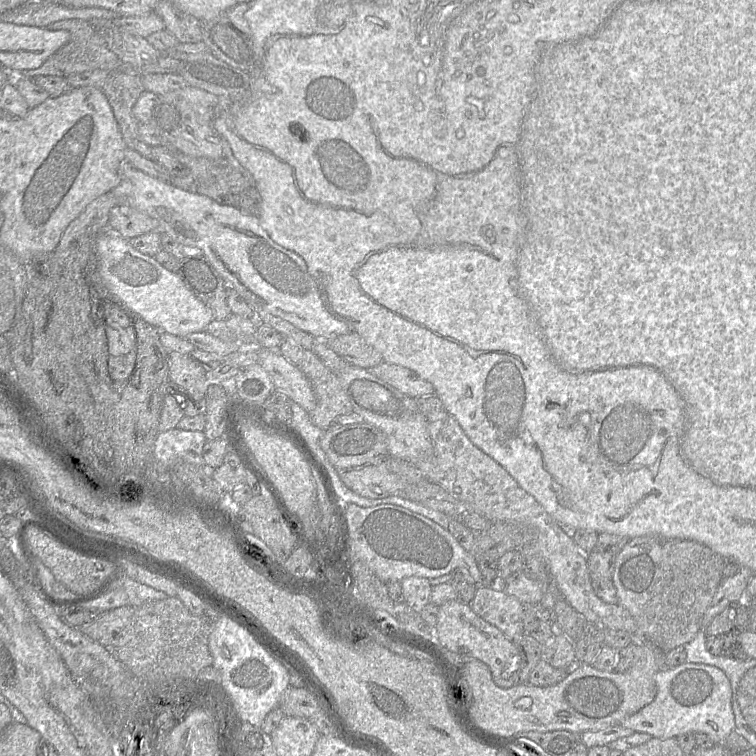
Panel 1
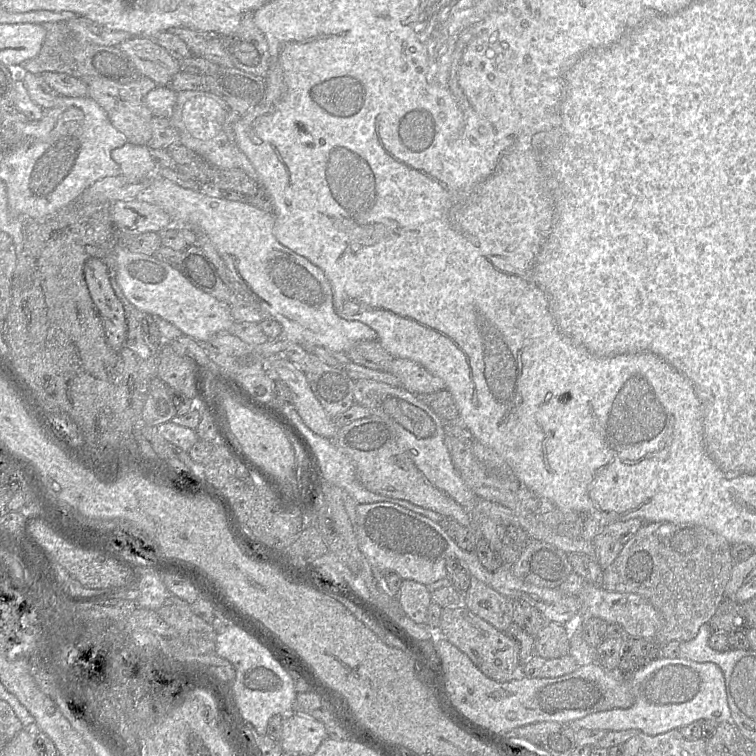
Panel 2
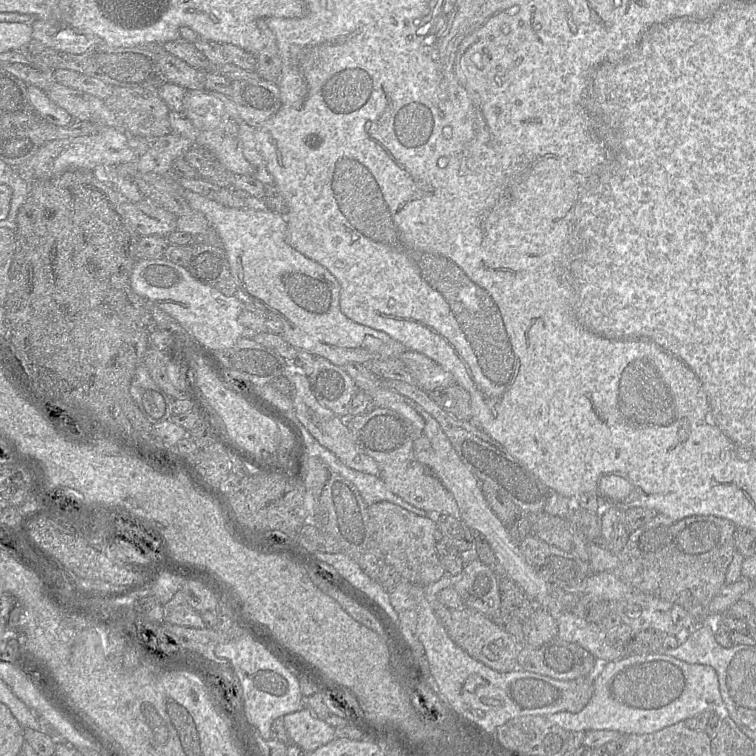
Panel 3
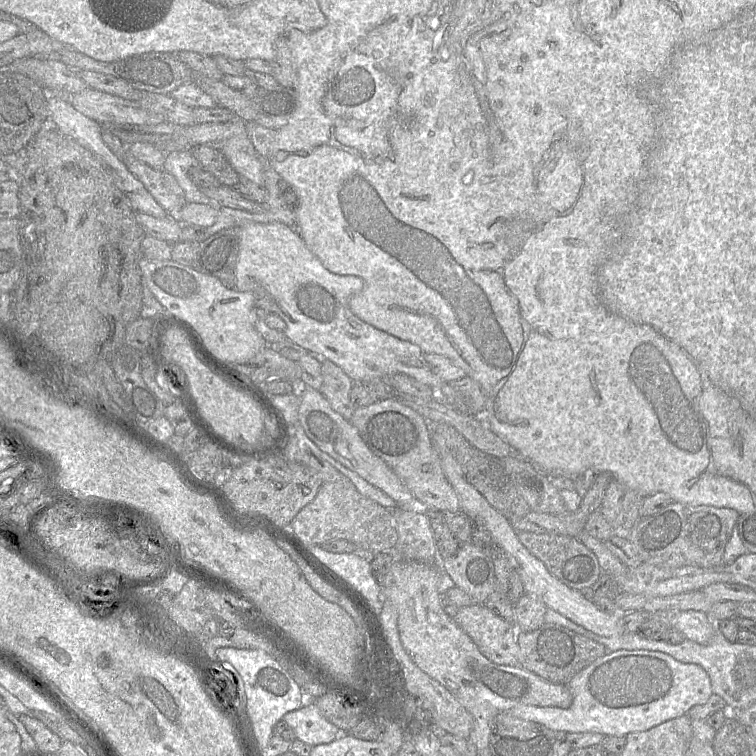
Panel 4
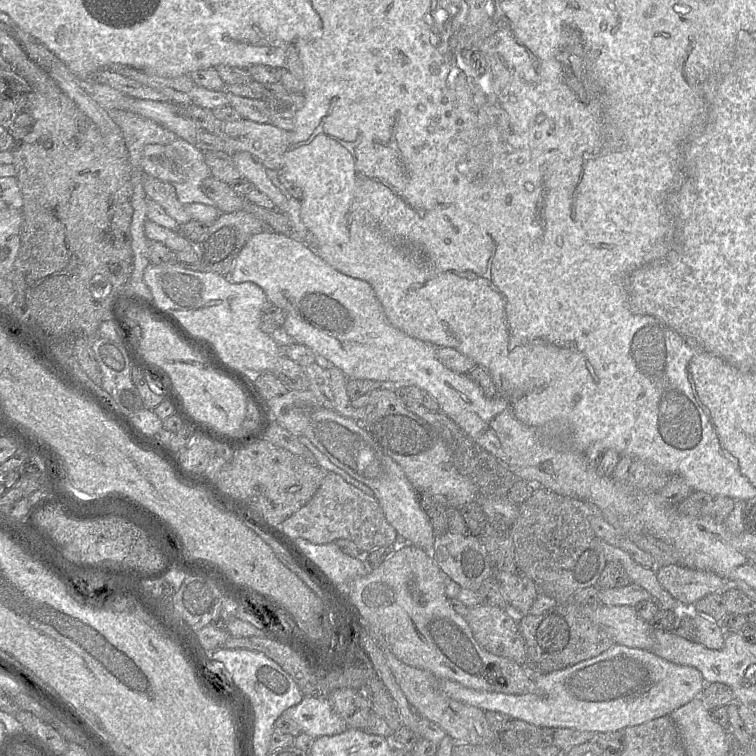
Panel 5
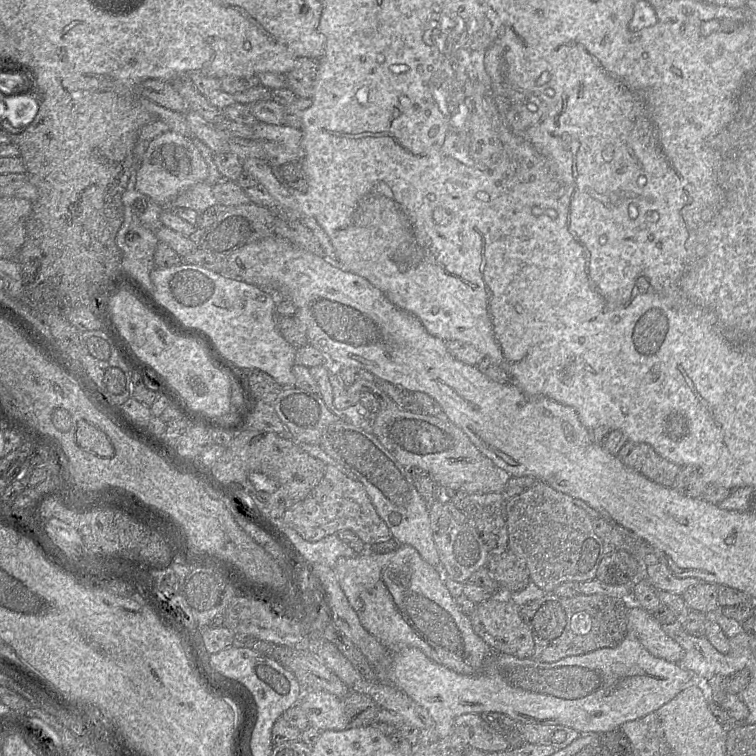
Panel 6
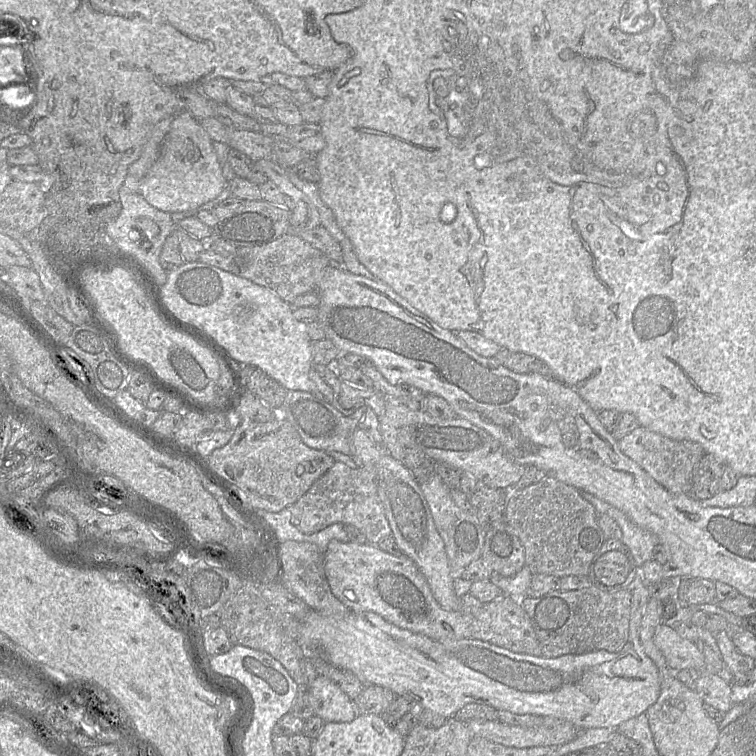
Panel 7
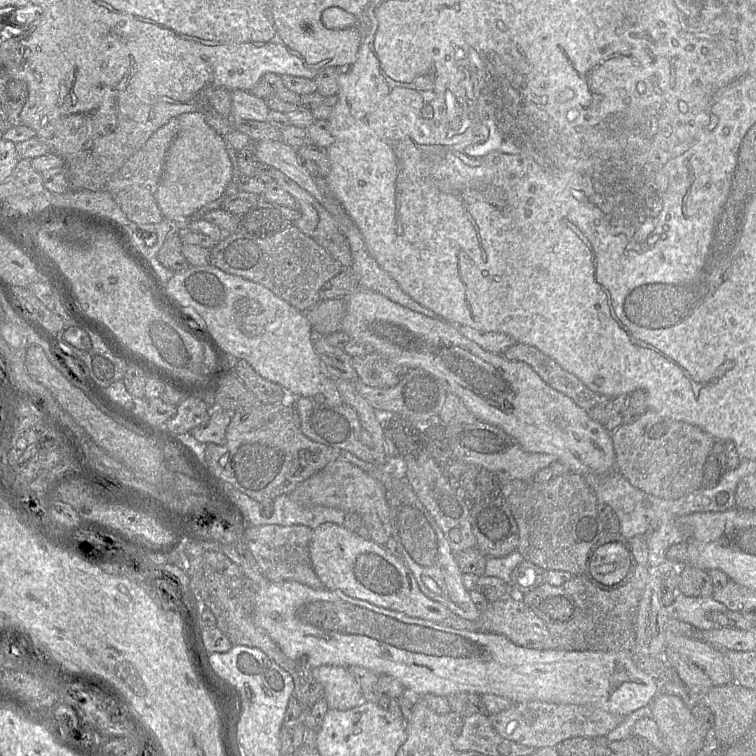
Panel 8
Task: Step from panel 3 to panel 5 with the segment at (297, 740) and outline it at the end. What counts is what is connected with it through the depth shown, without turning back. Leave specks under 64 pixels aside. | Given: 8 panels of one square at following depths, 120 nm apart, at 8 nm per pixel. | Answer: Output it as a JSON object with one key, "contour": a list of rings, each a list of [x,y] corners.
{"contour":[[[304,696],[298,704],[287,708],[282,714],[289,716],[300,726],[302,732],[314,738],[339,734],[348,728],[327,699]]]}

